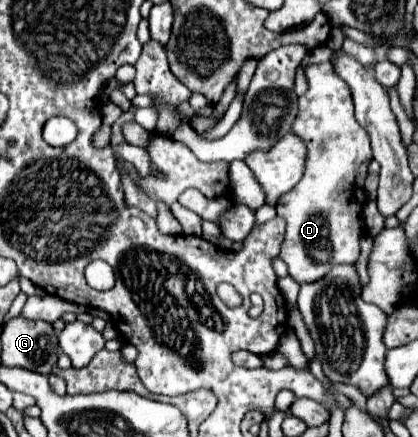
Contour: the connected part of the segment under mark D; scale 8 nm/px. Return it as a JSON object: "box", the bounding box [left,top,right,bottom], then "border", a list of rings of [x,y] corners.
{"box":[275,61,373,283],"border":[[[329,61],[315,63],[305,67],[305,79],[309,83],[307,93],[299,97],[299,115],[293,123],[293,133],[303,139],[307,147],[307,159],[305,159],[305,173],[301,181],[279,199],[275,205],[277,215],[285,219],[287,233],[281,247],[281,259],[289,267],[289,275],[297,283],[313,283],[327,275],[335,265],[339,263],[355,263],[359,259],[361,247],[359,241],[365,235],[365,217],[363,207],[367,202],[365,179],[369,171],[369,163],[373,159],[371,155],[371,143],[367,131],[357,123],[353,115],[353,99],[351,89],[347,83],[335,73],[333,65]]]}

